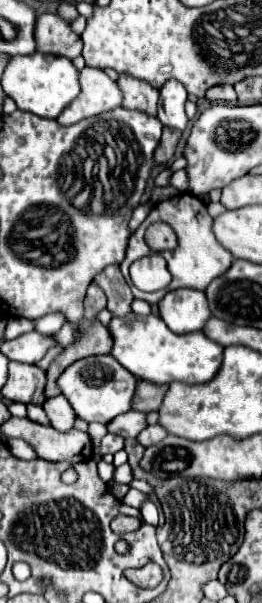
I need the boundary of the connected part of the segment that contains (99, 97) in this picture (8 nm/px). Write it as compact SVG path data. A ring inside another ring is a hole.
M86 66L80 72L80 86L80 98L76 98L76 102L72 102L72 106L68 106L64 114L60 114L58 124L70 126L84 118L98 116L122 106L122 90L98 68Z

